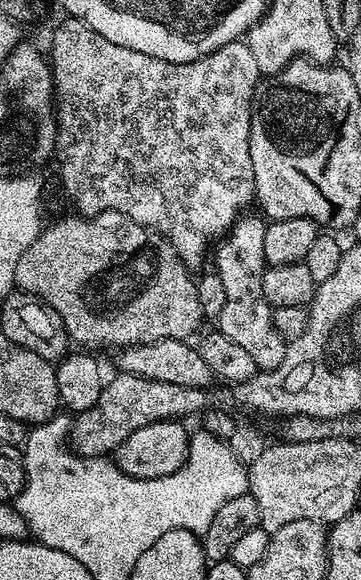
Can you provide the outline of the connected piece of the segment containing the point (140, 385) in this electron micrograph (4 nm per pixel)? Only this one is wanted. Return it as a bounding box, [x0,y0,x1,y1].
[71,372,206,457]

